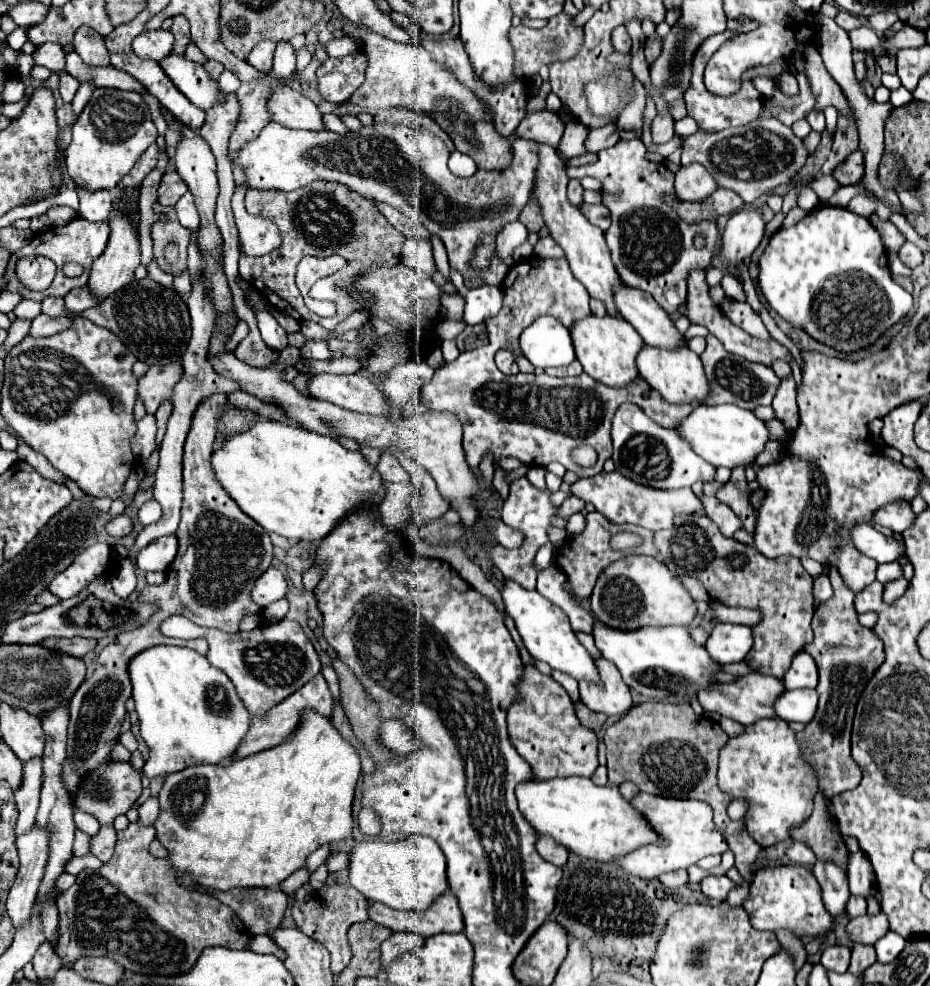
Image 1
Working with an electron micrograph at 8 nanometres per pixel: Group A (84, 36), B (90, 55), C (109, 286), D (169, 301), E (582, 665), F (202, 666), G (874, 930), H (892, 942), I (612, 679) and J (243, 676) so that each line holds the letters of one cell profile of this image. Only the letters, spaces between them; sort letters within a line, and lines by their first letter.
A B
C
D
E
F
G
H
I
J

